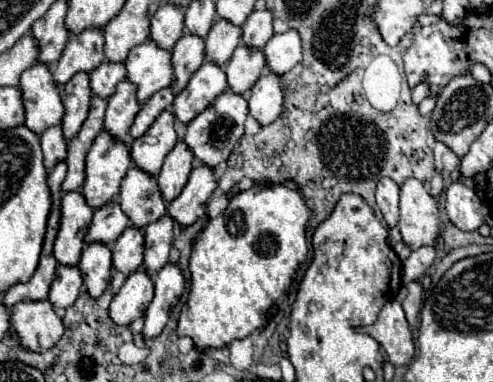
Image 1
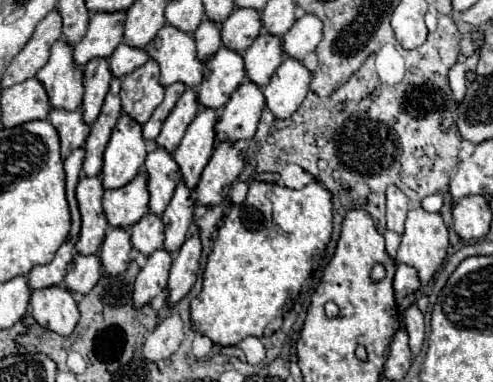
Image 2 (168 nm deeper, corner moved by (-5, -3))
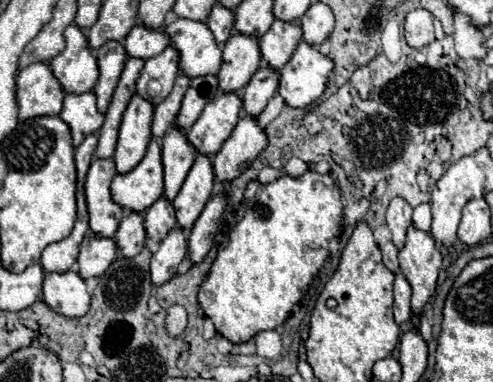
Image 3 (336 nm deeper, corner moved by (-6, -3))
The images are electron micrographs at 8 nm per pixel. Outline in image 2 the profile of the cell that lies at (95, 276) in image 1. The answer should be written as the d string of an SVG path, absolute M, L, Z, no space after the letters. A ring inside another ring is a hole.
M109 227L99 251L107 275L123 273L131 263L131 235L123 227Z

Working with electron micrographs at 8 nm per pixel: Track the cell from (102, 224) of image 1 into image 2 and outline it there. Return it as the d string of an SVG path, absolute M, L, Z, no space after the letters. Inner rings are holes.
M139 173L133 181L119 189L107 189L103 195L103 209L111 227L131 227L149 213L147 173Z

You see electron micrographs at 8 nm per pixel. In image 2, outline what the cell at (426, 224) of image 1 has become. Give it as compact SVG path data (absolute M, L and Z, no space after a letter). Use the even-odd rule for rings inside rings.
M421 207L411 209L407 213L407 221L405 221L405 233L397 251L397 261L411 265L417 269L419 281L421 281L421 289L429 283L429 279L435 275L435 271L441 267L441 263L447 257L447 247L449 247L449 235L447 235L447 227L441 219L439 213L427 213Z

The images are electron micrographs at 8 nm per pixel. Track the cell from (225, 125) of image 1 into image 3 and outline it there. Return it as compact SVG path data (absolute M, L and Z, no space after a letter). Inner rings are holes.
M270 67L258 69L242 93L244 113L256 117L266 107L270 97L276 93L276 87L278 87L278 73L272 71Z

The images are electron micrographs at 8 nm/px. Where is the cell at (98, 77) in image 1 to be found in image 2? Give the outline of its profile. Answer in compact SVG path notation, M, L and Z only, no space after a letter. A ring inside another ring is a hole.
M121 43L113 55L109 57L109 63L111 63L111 73L115 77L123 77L125 73L131 73L133 69L141 67L143 63L149 61L149 55L145 49L139 49L139 47L131 47L127 43Z

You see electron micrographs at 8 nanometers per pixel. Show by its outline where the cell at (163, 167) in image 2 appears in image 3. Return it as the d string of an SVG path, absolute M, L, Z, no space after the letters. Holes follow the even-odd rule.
M170 129L162 141L162 165L164 165L164 197L174 201L180 191L192 163L196 159L194 147L186 141L184 133Z

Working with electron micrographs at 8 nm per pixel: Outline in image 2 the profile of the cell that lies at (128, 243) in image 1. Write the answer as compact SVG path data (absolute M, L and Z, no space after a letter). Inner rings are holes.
M147 213L141 221L131 225L129 233L131 233L131 243L139 253L151 255L159 247L163 247L165 227L163 227L161 217L155 213Z

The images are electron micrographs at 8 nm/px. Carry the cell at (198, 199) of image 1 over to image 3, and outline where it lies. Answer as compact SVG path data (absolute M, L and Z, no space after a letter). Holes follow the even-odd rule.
M250 115L242 117L230 137L224 141L222 149L212 157L214 177L222 183L234 181L250 167L250 163L260 155L264 147L266 135L258 127L256 119Z

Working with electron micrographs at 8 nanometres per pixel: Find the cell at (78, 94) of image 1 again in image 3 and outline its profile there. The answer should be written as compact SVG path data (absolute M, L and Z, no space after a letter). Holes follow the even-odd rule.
M106 41L98 51L96 51L96 61L98 61L98 69L100 69L100 77L96 81L94 87L94 95L96 95L96 107L100 113L106 113L112 93L116 89L116 83L120 79L120 73L124 69L126 63L126 55L124 55L124 45L118 41Z

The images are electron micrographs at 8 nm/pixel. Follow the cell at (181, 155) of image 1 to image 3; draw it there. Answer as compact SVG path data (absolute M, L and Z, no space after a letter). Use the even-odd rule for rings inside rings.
M236 93L218 95L214 97L198 117L198 121L192 125L192 129L186 133L188 143L196 149L196 153L214 157L222 143L232 133L234 125L238 123L242 111L242 101Z

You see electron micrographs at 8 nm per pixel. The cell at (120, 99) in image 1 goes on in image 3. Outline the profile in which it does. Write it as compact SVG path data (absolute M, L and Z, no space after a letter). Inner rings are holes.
M166 47L160 55L146 59L136 81L136 93L152 105L162 103L170 95L174 79L180 73L176 59L178 55L174 47Z

